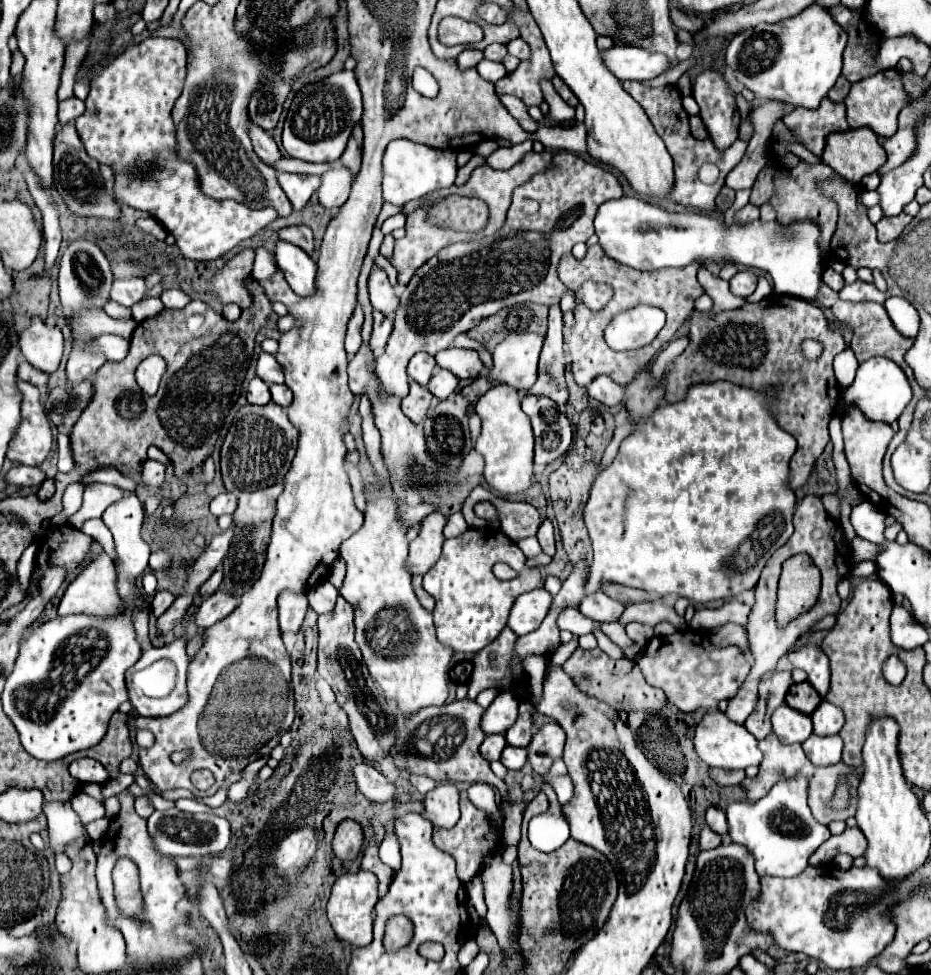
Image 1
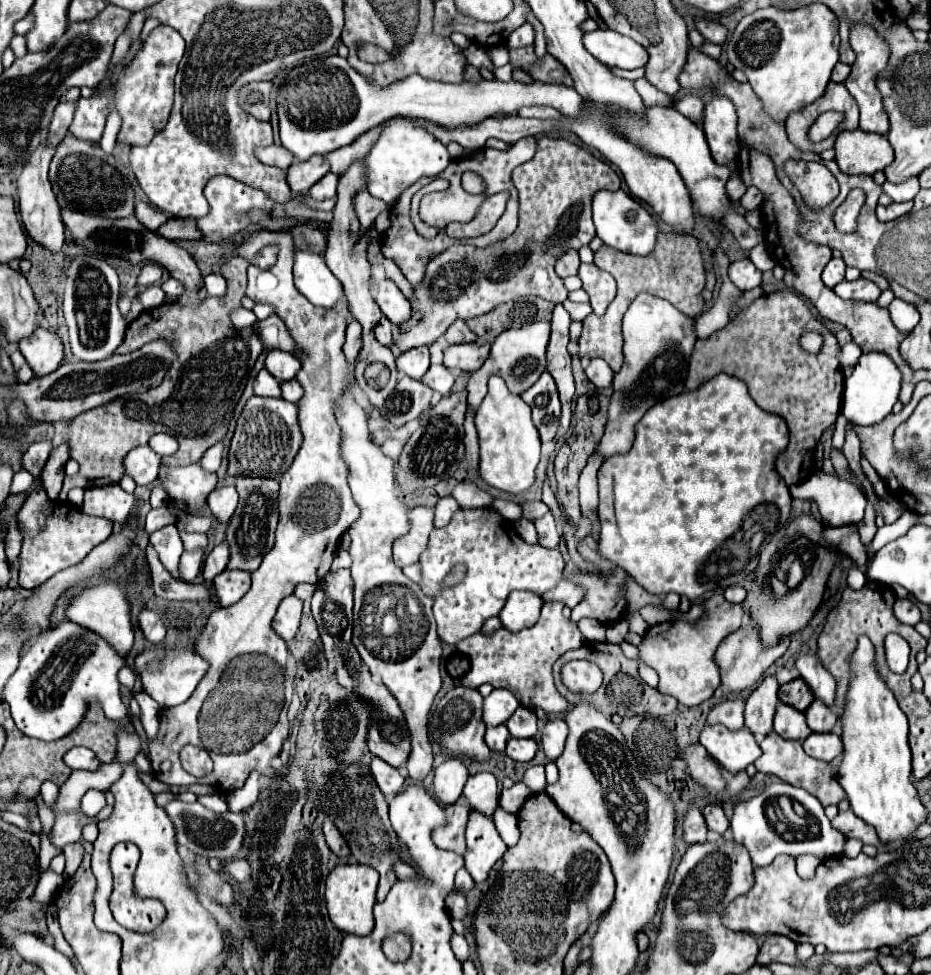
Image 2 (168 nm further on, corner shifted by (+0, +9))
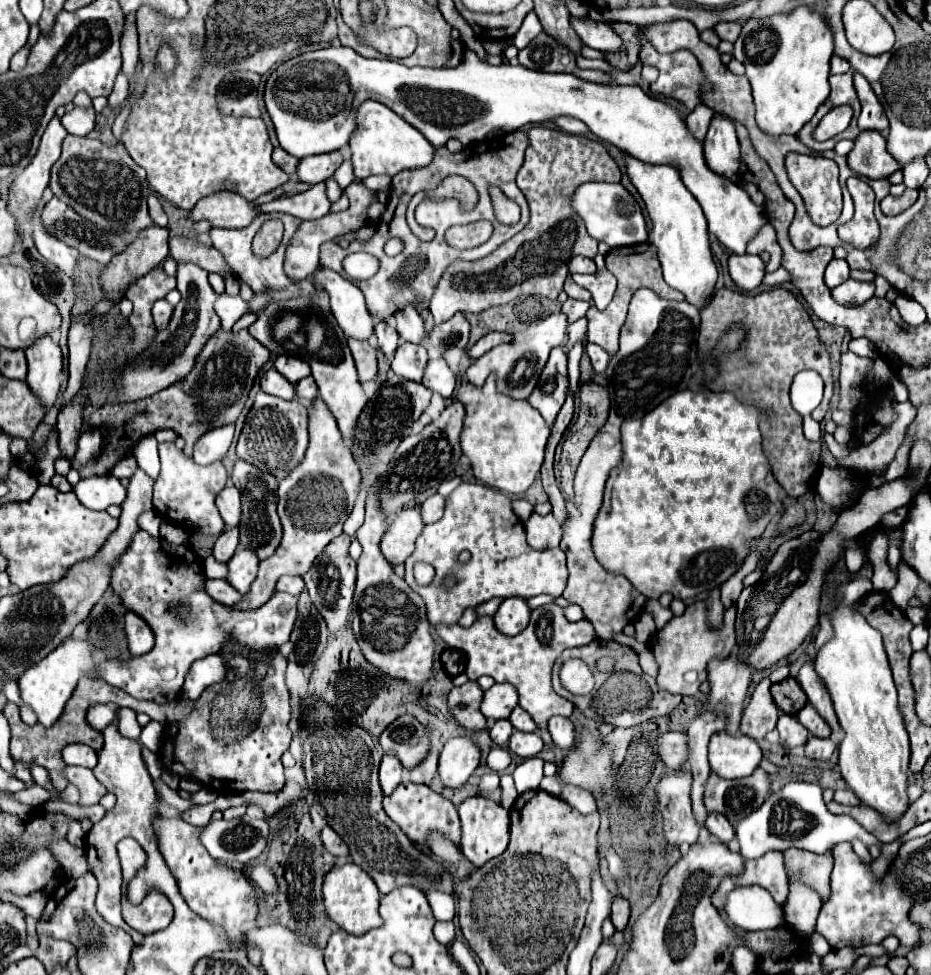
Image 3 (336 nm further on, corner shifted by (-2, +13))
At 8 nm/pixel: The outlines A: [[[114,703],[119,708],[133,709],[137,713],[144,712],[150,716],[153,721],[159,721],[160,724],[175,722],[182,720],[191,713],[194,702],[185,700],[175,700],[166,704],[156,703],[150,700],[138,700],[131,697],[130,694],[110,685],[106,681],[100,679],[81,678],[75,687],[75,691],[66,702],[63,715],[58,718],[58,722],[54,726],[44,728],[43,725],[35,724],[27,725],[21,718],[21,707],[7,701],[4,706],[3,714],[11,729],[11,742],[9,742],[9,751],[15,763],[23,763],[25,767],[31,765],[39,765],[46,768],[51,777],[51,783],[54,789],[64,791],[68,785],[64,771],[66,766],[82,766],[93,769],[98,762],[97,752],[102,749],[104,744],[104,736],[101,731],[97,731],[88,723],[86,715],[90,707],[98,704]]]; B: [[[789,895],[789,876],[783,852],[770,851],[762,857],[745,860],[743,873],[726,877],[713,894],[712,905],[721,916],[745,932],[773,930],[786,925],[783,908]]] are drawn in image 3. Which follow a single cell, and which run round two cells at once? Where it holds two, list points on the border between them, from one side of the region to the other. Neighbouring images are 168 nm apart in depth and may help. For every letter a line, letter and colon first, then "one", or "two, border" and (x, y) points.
A: two, border (97, 751), (87, 743), (73, 742), (68, 744), (61, 751), (61, 758), (66, 765)
B: two, border (783, 907), (764, 888), (752, 884), (734, 888), (727, 895), (724, 906), (726, 916)

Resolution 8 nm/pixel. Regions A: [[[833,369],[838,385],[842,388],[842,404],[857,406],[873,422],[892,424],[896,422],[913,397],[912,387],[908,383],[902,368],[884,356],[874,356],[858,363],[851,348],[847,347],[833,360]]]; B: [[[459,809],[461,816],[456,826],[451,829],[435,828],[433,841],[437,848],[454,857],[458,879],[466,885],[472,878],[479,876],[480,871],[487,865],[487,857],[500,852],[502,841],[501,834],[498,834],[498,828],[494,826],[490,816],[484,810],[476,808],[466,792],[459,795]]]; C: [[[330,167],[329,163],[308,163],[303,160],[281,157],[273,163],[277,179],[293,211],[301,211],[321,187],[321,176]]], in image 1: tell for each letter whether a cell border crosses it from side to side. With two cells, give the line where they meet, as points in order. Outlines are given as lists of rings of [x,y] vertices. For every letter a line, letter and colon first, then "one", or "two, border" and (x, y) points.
A: two, border (859, 363), (854, 378), (844, 390)
B: one
C: two, border (277, 171), (316, 174), (320, 177)

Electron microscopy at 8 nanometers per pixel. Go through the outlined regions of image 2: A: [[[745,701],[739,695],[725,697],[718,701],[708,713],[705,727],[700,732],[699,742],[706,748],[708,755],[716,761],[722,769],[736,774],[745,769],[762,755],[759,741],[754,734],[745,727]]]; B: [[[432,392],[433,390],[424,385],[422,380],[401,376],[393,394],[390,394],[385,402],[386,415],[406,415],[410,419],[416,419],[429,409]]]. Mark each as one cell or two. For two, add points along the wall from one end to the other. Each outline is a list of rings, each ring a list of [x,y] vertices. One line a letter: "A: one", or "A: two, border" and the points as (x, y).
A: two, border (706, 724), (719, 723), (731, 730), (744, 727)
B: one

